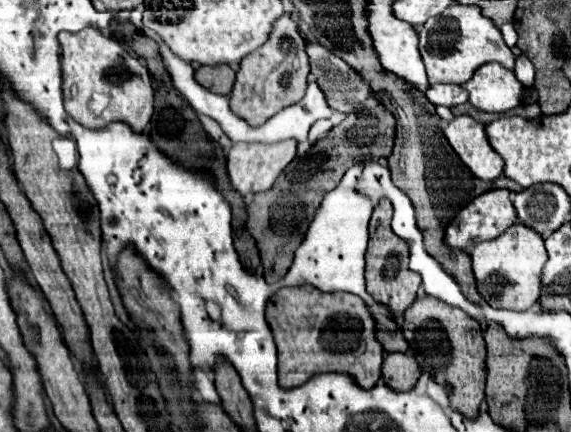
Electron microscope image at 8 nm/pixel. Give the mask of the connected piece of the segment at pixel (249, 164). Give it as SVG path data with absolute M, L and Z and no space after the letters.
M291 140L277 142L277 144L259 144L259 142L233 144L227 154L227 174L229 174L229 182L233 190L239 192L241 196L269 190L273 182L277 180L277 176L285 170L285 166L295 158L295 150L297 150L297 142L291 142Z

